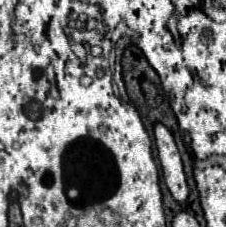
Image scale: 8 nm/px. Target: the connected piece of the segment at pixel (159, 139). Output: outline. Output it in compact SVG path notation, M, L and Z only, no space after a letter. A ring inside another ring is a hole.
M161 122L153 126L153 132L155 132L155 146L157 146L165 184L169 186L169 192L177 202L185 202L189 196L189 188L185 182L185 172L183 172L183 164L181 164L179 150L175 146L175 140Z

